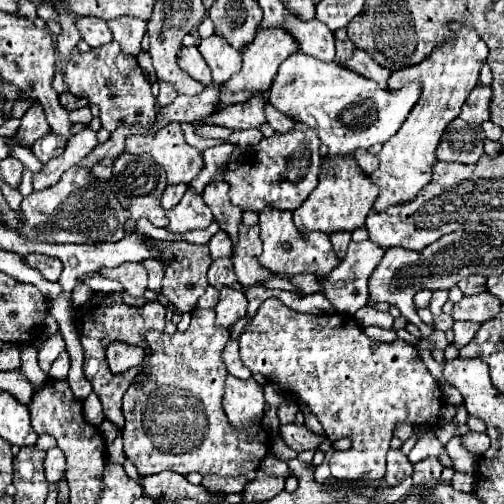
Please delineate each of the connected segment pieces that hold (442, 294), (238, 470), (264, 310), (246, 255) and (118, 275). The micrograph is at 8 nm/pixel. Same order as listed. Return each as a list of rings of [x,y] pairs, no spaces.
[[[435,290],[433,292],[433,298],[431,298],[431,304],[429,304],[429,310],[433,316],[439,316],[441,314],[441,306],[447,302],[447,292],[445,290]]]
[[[201,310],[193,312],[191,326],[185,332],[165,334],[165,332],[147,332],[145,342],[149,344],[149,374],[137,376],[135,384],[123,396],[123,450],[125,456],[133,462],[141,476],[159,474],[163,470],[171,470],[177,474],[191,474],[197,472],[201,476],[215,474],[215,476],[241,476],[251,470],[257,470],[261,460],[267,456],[267,442],[269,436],[263,424],[255,424],[251,432],[237,432],[231,428],[223,408],[223,384],[227,378],[225,364],[221,360],[221,352],[227,344],[227,330],[215,326],[215,310]]]
[[[269,298],[259,306],[255,318],[239,336],[239,354],[241,362],[251,372],[261,372],[269,382],[279,384],[285,392],[293,392],[295,398],[307,402],[329,440],[335,442],[339,438],[351,438],[353,448],[347,452],[335,452],[329,460],[331,476],[337,480],[381,480],[386,471],[386,455],[395,424],[409,422],[423,428],[439,424],[443,408],[441,390],[427,366],[421,362],[415,346],[401,340],[393,340],[389,344],[373,340],[349,316],[339,312],[313,316],[295,312],[281,304],[281,300]]]
[[[239,226],[239,240],[233,250],[233,268],[243,286],[255,286],[263,278],[271,278],[273,274],[267,272],[259,264],[261,254],[261,240],[259,240],[259,226]]]
[[[121,264],[117,268],[103,268],[101,270],[103,276],[111,278],[111,280],[117,280],[125,286],[125,292],[135,296],[135,298],[141,298],[145,288],[147,288],[147,272],[143,268],[143,264]]]

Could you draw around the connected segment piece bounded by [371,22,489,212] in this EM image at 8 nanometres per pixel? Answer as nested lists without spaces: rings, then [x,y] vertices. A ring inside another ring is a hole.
[[[449,22],[451,36],[443,40],[443,44],[427,56],[427,60],[397,70],[391,74],[395,82],[423,82],[423,94],[415,108],[411,110],[411,116],[403,122],[399,132],[387,140],[381,148],[379,156],[379,168],[371,174],[371,180],[379,186],[379,196],[375,200],[375,210],[385,210],[391,204],[405,204],[411,202],[419,190],[431,180],[431,166],[435,164],[435,148],[443,136],[445,126],[455,120],[461,112],[463,102],[467,100],[469,92],[477,86],[477,78],[481,72],[481,66],[487,60],[487,44],[479,38],[479,34],[473,28],[465,28],[463,24]]]

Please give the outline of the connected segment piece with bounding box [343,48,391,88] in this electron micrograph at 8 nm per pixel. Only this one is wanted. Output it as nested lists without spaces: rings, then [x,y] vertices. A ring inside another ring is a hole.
[[[359,48],[351,54],[351,58],[343,60],[343,66],[347,66],[349,70],[353,70],[353,72],[365,76],[365,78],[375,80],[381,88],[387,86],[387,80],[389,80],[389,74],[391,74],[387,68],[375,64],[375,62],[371,60],[371,56],[367,56],[367,52],[363,52],[363,50],[359,50]]]

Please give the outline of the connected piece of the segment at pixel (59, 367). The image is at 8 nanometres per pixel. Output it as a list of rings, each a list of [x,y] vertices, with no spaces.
[[[67,350],[61,352],[61,356],[57,356],[57,360],[53,362],[51,366],[51,372],[49,372],[49,378],[55,378],[55,380],[63,380],[69,372],[69,354]]]

